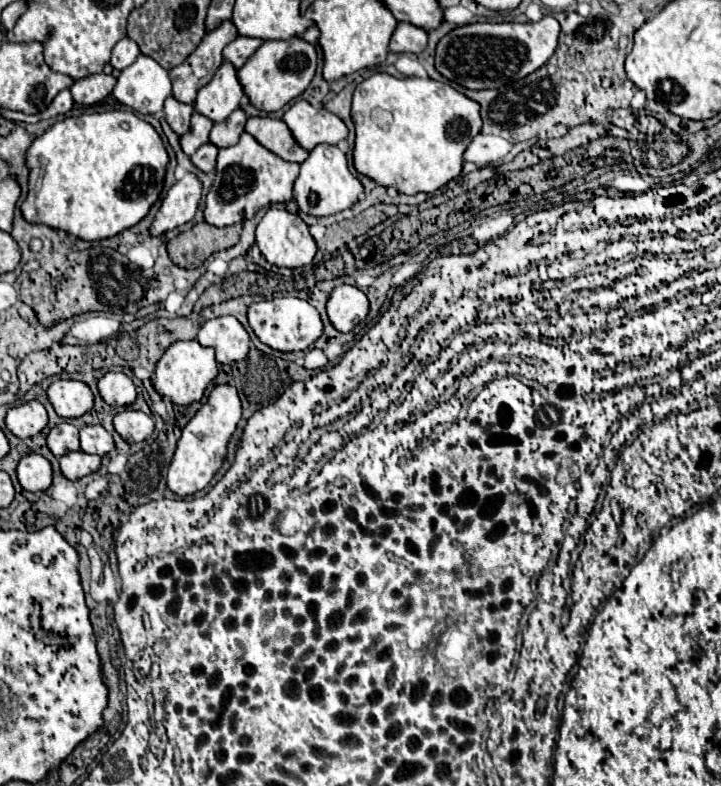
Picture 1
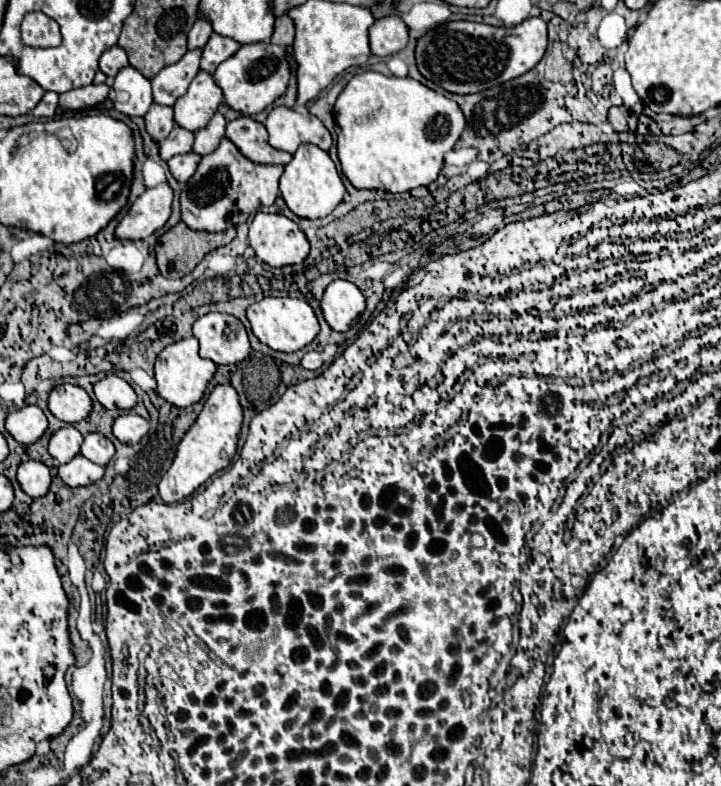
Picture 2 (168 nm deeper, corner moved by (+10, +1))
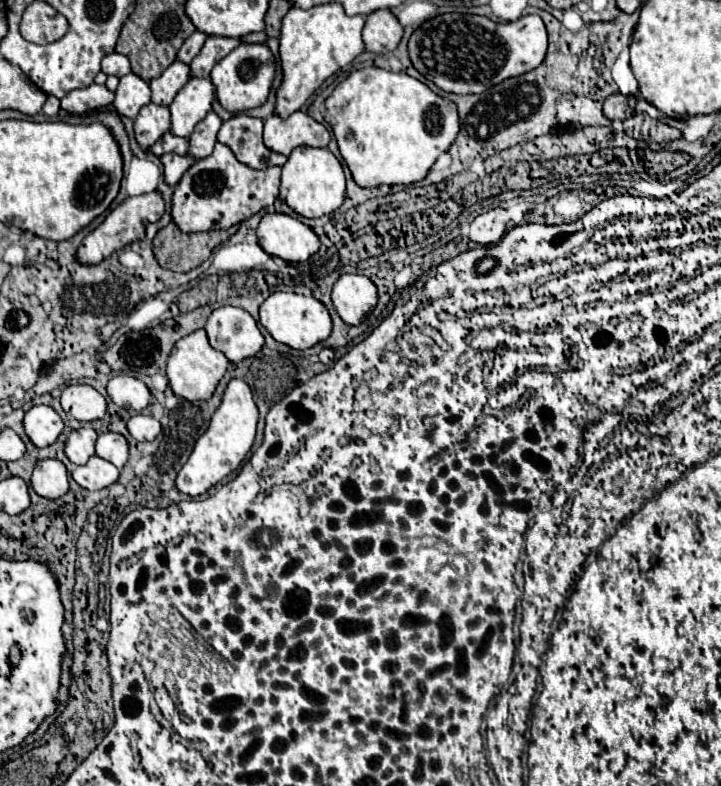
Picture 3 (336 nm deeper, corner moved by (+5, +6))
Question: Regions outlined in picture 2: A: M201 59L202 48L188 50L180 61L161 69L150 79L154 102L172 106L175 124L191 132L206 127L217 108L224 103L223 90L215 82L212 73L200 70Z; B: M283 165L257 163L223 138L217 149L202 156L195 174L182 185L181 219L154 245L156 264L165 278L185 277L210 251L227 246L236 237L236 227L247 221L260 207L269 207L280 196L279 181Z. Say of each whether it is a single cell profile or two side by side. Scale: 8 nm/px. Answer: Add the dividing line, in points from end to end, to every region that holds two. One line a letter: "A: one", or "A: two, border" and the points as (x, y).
A: two, border (199, 69), (188, 84), (186, 91), (172, 106)
B: two, border (182, 221), (196, 230), (220, 231), (231, 226), (234, 227)

